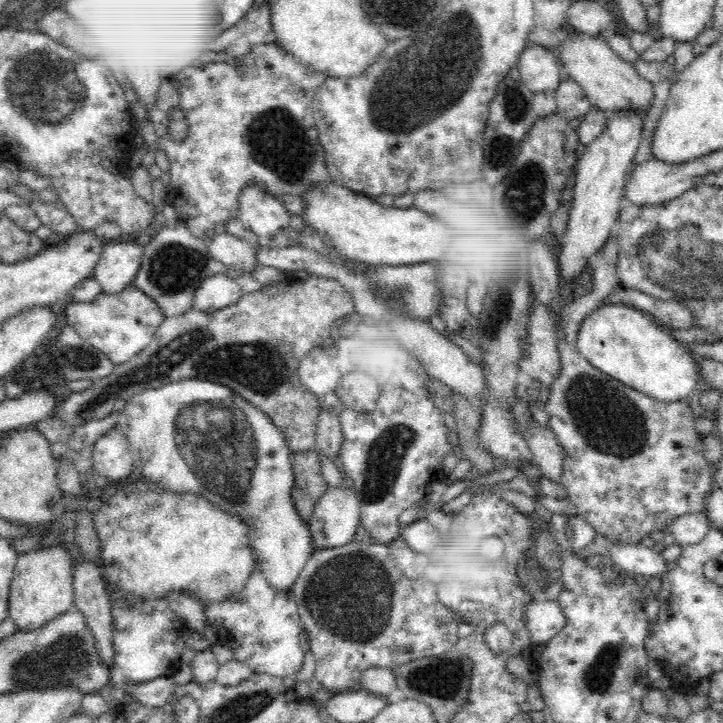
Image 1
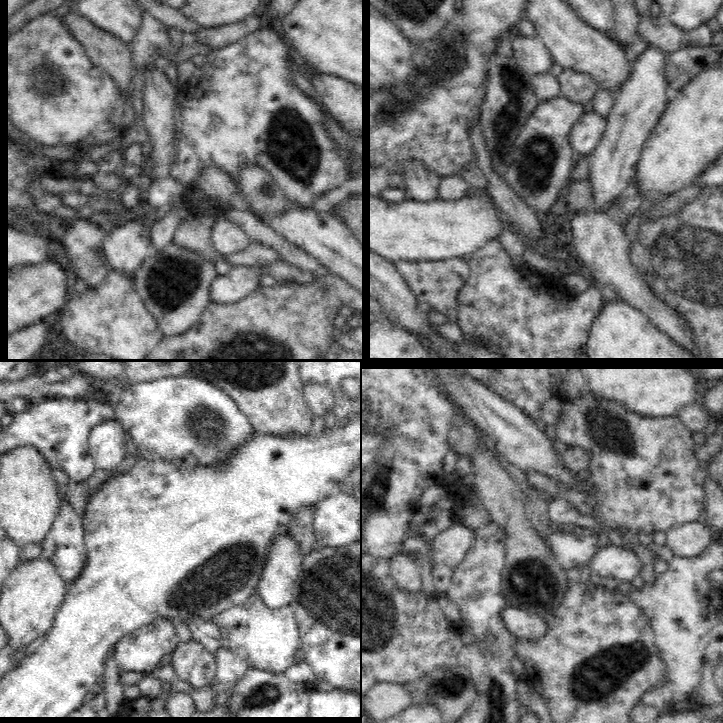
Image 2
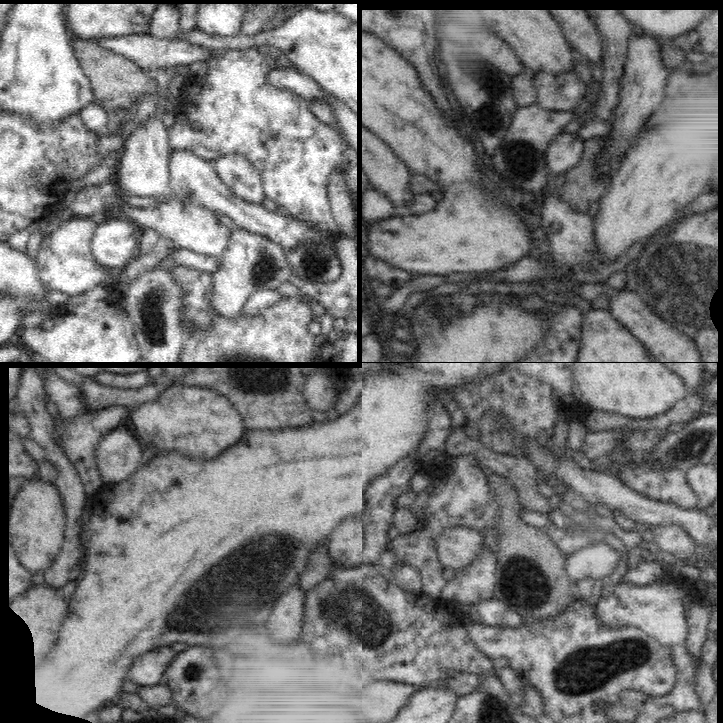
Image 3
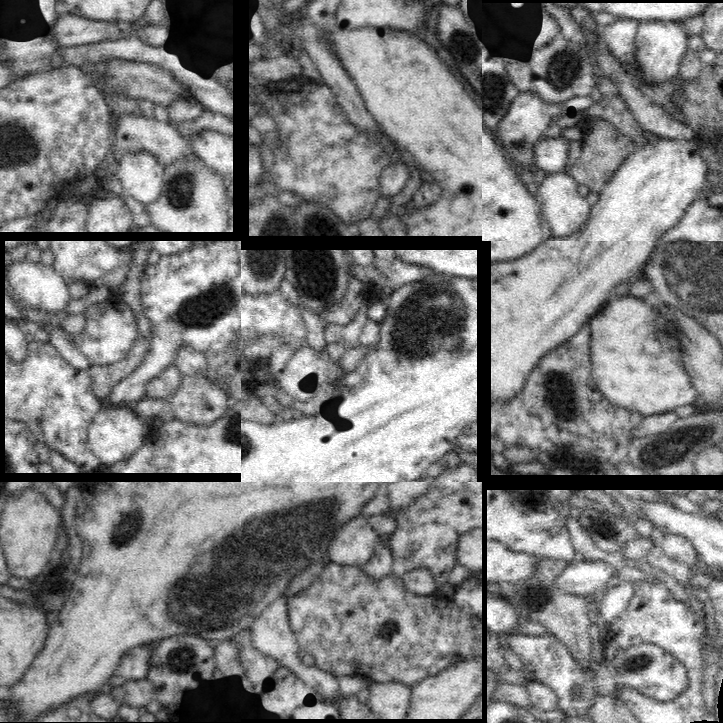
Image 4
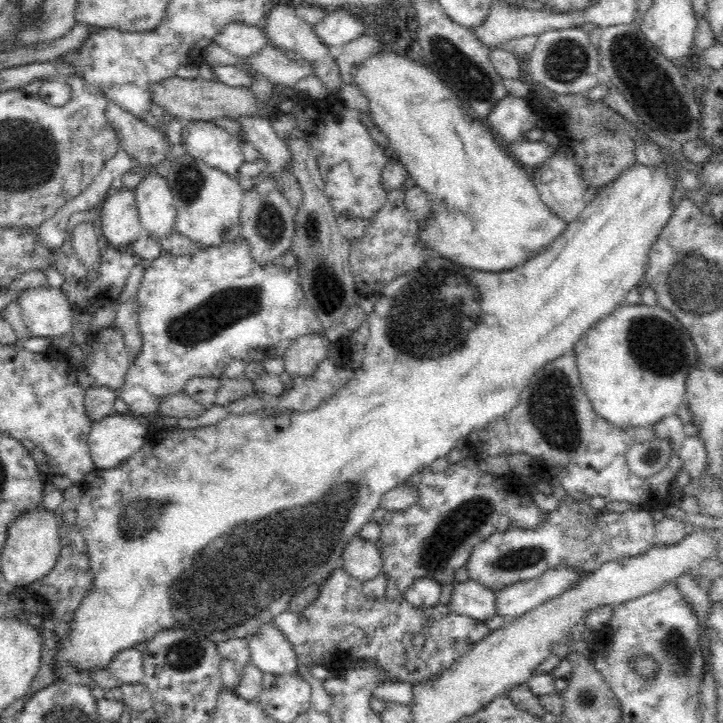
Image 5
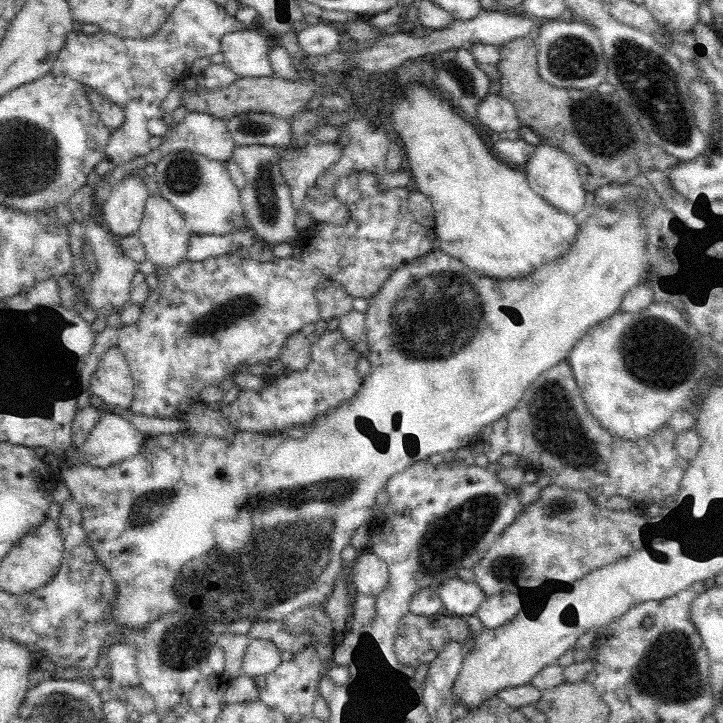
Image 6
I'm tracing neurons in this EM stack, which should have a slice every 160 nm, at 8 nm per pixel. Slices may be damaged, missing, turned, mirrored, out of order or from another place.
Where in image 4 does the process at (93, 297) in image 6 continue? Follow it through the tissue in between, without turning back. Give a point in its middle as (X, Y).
(81, 254)

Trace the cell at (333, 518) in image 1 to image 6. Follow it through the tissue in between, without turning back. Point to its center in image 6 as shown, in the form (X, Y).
(370, 574)

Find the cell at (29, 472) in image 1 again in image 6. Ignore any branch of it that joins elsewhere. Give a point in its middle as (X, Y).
(31, 564)

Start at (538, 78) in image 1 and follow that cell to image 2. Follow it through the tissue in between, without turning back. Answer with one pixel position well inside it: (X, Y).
(530, 52)

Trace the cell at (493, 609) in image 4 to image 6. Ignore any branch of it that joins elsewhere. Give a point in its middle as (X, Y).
(458, 598)

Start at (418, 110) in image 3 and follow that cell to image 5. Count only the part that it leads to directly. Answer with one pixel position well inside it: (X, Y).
(486, 213)

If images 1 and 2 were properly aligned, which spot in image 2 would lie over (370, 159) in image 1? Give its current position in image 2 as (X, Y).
(378, 155)

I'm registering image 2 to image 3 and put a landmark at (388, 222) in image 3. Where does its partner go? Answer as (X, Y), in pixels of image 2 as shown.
(402, 208)

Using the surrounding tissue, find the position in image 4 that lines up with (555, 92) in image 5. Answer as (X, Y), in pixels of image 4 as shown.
(554, 95)

